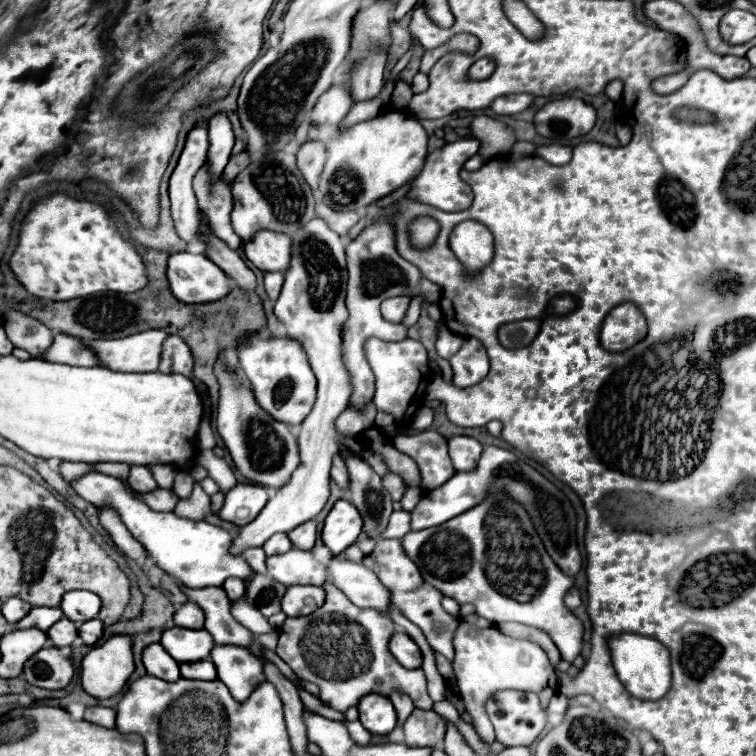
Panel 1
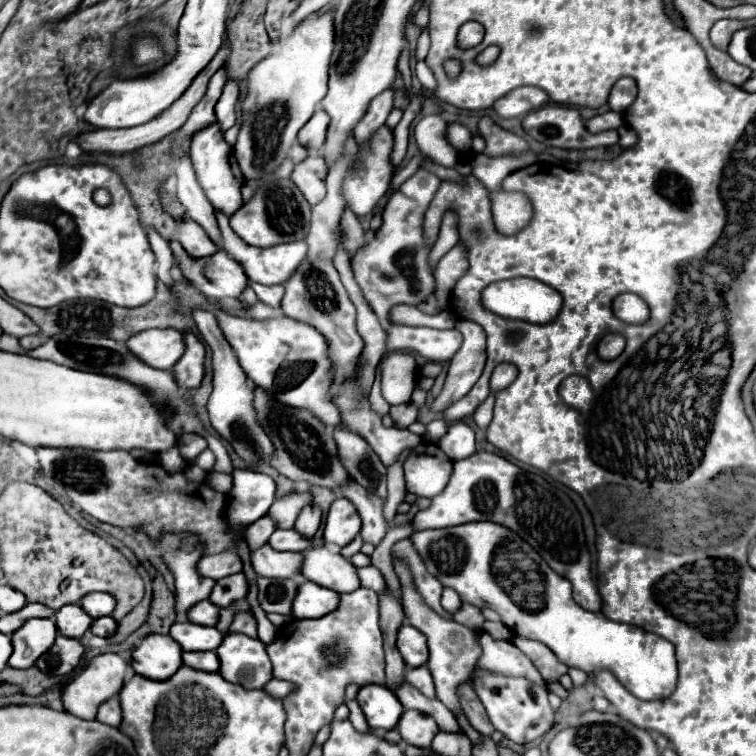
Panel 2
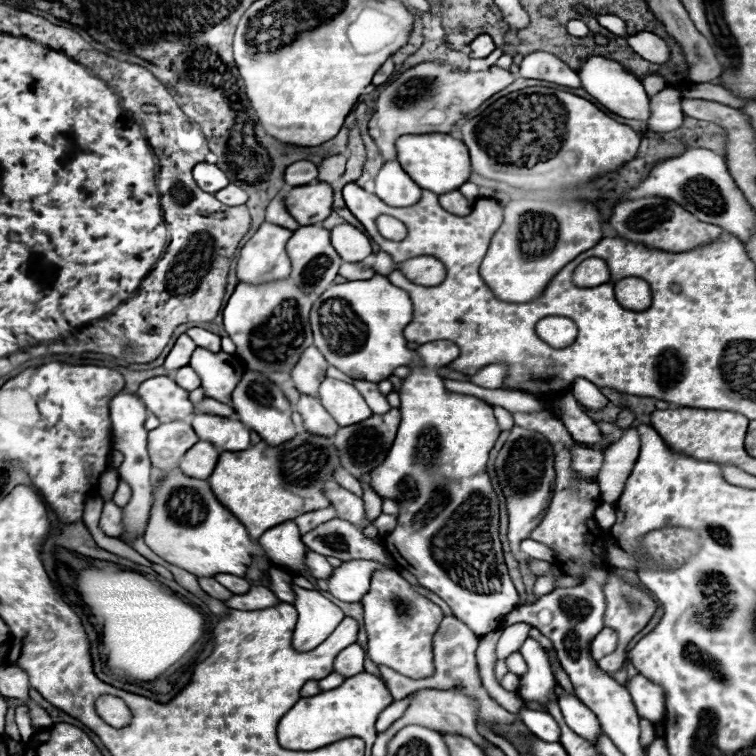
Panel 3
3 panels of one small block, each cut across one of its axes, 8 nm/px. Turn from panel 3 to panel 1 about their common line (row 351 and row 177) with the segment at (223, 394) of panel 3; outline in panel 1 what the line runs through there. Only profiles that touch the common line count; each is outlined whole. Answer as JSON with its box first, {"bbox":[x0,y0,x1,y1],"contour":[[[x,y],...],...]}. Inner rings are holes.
{"bbox":[194,166,240,248],"contour":[[[202,166],[194,176],[194,192],[198,198],[198,206],[206,214],[214,234],[220,240],[224,240],[228,248],[238,248],[240,236],[230,228],[230,210],[232,210],[230,186],[226,186],[222,178],[218,182],[210,182],[206,166]]]}

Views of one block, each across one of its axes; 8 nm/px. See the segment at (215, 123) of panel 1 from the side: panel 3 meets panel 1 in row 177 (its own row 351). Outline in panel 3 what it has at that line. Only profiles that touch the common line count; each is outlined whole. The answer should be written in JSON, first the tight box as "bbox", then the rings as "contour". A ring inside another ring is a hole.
{"bbox":[186,328,220,352],"contour":[[[190,328],[186,334],[196,342],[196,346],[206,348],[210,352],[220,352],[220,336],[218,334],[212,334],[202,328]]]}

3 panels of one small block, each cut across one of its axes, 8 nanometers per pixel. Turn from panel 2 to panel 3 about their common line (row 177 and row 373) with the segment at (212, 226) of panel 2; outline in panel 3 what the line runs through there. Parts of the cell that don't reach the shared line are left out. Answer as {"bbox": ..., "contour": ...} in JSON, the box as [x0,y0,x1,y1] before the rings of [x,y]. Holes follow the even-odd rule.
{"bbox":[168,366,200,392],"contour":[[[184,366],[184,368],[180,368],[178,371],[172,370],[168,376],[171,377],[180,388],[186,388],[188,392],[200,388],[200,378],[198,378],[198,374],[196,374],[190,366]]]}

